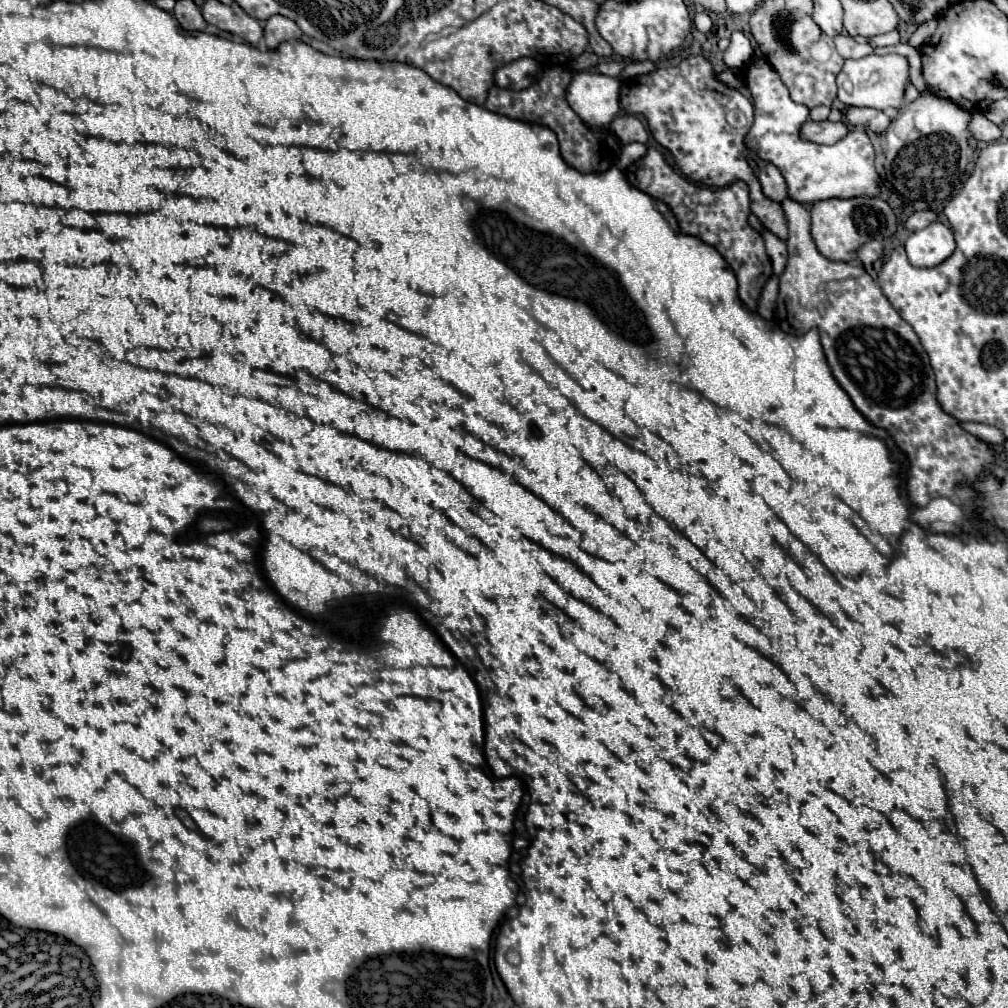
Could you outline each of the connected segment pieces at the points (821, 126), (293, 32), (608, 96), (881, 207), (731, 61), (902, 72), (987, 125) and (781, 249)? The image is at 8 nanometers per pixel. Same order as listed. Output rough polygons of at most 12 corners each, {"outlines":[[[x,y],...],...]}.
{"outlines":[[[808,121],[802,137],[814,143],[832,145],[848,131],[842,121]],[[282,15],[266,21],[268,49],[300,39],[300,27]],[[582,71],[566,93],[592,129],[608,129],[620,111],[618,79]],[[878,197],[812,205],[812,239],[830,261],[854,261],[896,231]],[[740,31],[724,51],[726,67],[740,69],[752,57],[752,45]],[[900,55],[846,59],[838,99],[900,107],[908,63]],[[972,113],[968,131],[974,139],[992,143],[1002,129],[982,113]],[[764,231],[766,253],[774,275],[786,267],[786,243],[774,233]]]}

